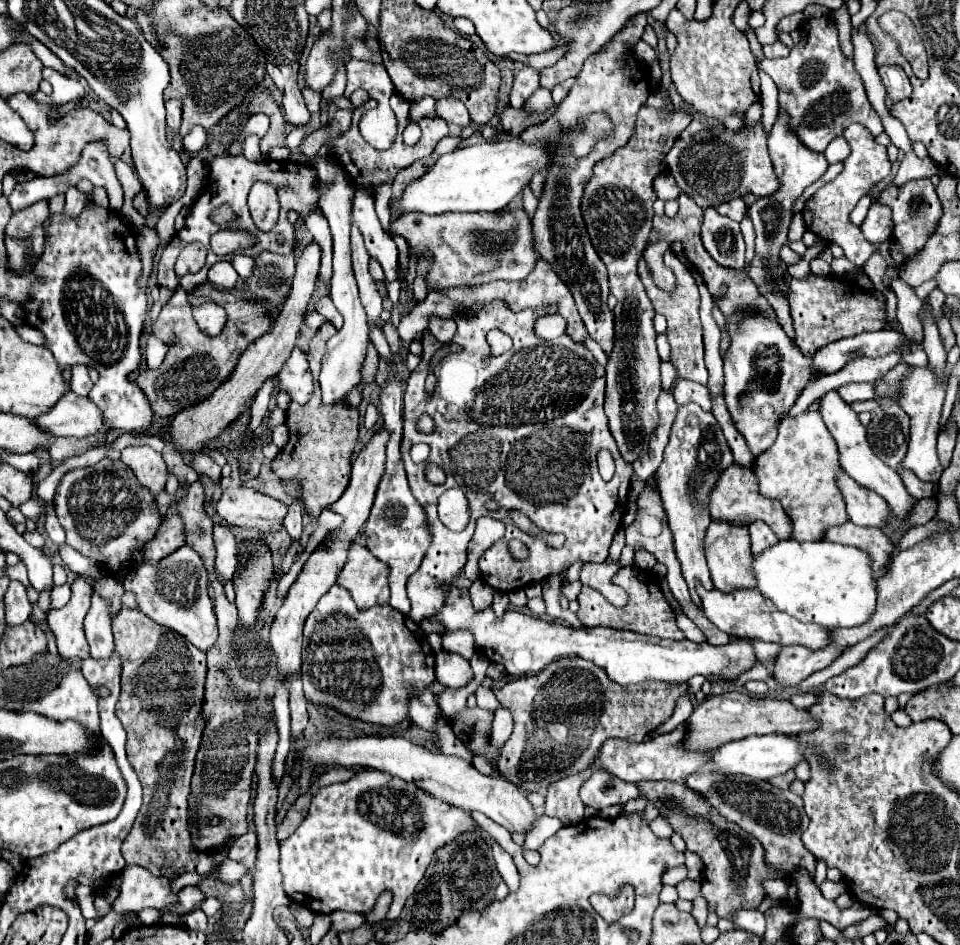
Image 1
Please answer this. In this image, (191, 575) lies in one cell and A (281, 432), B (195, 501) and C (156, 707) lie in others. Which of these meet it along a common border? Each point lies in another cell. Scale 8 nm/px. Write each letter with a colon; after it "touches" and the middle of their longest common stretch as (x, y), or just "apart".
A: apart
B: touches (199, 558)
C: touches (154, 620)

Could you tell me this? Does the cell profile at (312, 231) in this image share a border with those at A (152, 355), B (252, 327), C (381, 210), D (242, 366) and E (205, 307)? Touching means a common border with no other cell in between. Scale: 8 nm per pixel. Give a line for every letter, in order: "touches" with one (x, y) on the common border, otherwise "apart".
A: apart
B: apart
C: apart
D: touches (320, 257)
E: touches (309, 212)

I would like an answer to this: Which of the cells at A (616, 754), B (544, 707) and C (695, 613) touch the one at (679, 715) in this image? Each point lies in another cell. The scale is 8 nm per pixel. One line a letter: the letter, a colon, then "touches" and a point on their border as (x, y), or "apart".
A: touches (669, 731)
B: touches (672, 713)
C: apart

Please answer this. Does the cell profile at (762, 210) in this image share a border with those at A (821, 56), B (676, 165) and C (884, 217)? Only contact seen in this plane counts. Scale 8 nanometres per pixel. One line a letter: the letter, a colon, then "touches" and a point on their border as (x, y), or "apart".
A: touches (798, 138)
B: touches (773, 170)
C: apart

